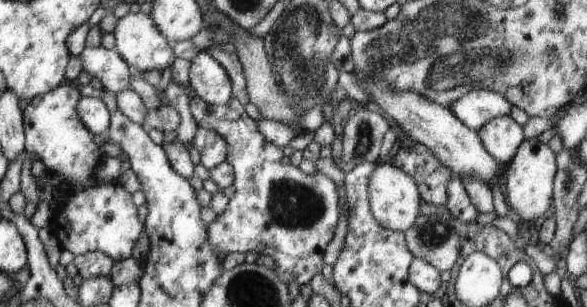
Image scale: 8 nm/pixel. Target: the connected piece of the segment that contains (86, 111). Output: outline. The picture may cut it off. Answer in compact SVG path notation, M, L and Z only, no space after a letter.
M82 96L76 104L80 121L93 135L106 137L111 120L111 111L99 97Z

